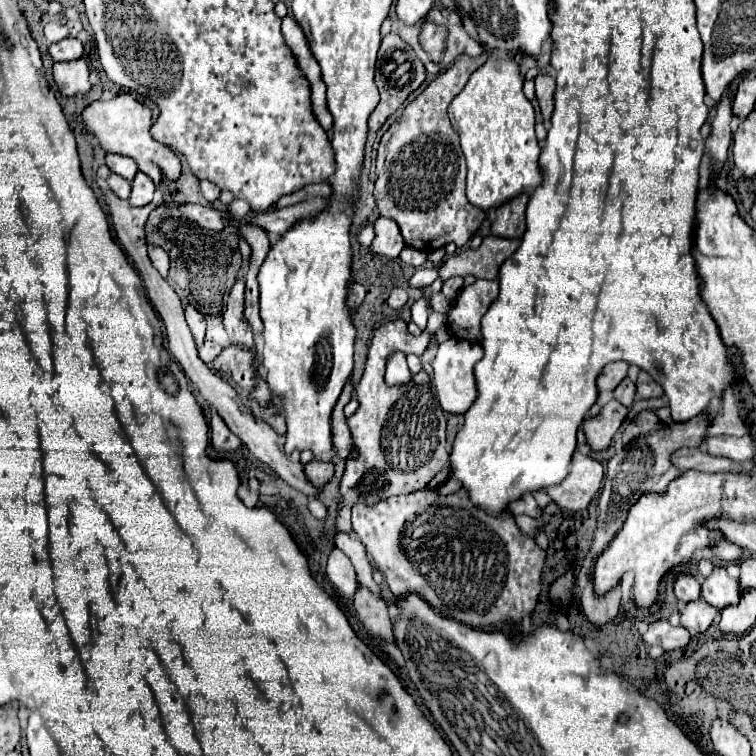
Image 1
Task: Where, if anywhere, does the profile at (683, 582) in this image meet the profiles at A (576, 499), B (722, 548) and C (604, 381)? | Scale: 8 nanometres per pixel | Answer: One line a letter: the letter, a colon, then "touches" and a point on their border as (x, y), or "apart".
A: apart
B: apart
C: apart

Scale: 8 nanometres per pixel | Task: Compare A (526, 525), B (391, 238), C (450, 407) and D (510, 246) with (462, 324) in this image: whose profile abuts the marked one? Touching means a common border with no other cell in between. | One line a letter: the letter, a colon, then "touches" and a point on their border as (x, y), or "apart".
A: apart
B: apart
C: touches (465, 339)
D: touches (486, 278)

